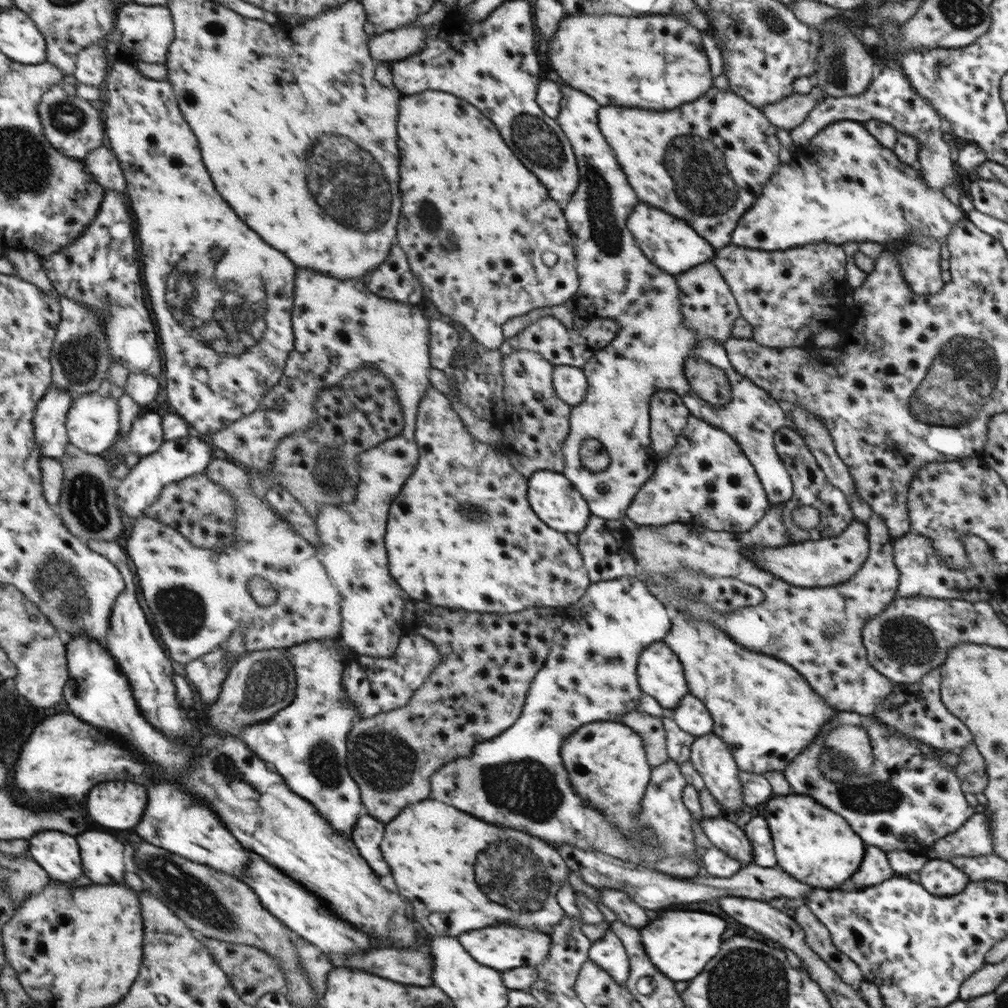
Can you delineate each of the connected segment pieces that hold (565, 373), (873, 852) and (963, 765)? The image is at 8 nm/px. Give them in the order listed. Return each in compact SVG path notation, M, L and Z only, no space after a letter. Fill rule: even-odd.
M560 365L554 367L553 386L559 397L572 407L584 401L589 390L586 374L576 366Z
M869 846L870 854L866 854L866 862L862 862L862 870L854 873L853 887L861 890L874 886L897 875L897 872L888 862L886 852L880 850L877 846Z
M970 744L958 752L961 760L954 771L960 777L962 786L966 792L974 795L982 793L989 781L985 758L975 744Z

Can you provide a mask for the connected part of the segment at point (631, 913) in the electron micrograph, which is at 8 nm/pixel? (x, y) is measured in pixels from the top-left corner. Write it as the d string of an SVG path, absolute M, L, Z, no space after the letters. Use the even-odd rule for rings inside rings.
M602 887L598 891L601 904L614 912L620 923L638 930L645 929L650 924L650 916L646 916L646 909L638 906L626 891L610 887Z

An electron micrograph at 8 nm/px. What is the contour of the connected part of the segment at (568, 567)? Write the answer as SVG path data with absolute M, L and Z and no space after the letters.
M434 386L427 388L426 394L422 397L417 410L416 438L420 442L420 462L412 471L410 478L404 483L402 491L392 501L390 516L388 516L388 530L386 530L385 547L389 563L389 571L394 579L402 582L401 589L410 599L430 602L437 607L454 608L468 612L488 614L512 614L530 607L559 607L566 608L581 600L586 588L590 586L588 580L589 570L585 566L584 556L576 545L572 546L566 536L554 527L550 527L533 510L532 504L528 504L526 498L526 477L517 468L513 467L512 459L509 456L492 450L489 445L474 439L473 434L466 428L461 415L453 409L449 398L443 395Z

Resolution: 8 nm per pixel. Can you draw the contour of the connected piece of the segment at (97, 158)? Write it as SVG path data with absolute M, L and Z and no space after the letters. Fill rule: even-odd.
M109 143L103 144L83 160L86 162L87 171L105 186L107 192L127 192L128 179L124 167Z

